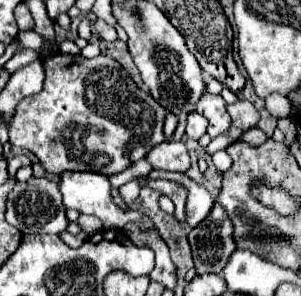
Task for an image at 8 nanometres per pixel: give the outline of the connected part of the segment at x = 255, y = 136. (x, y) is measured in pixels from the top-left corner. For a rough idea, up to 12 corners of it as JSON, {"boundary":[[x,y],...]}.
{"boundary":[[260,128],[244,130],[238,138],[246,144],[262,144],[266,134]]}

